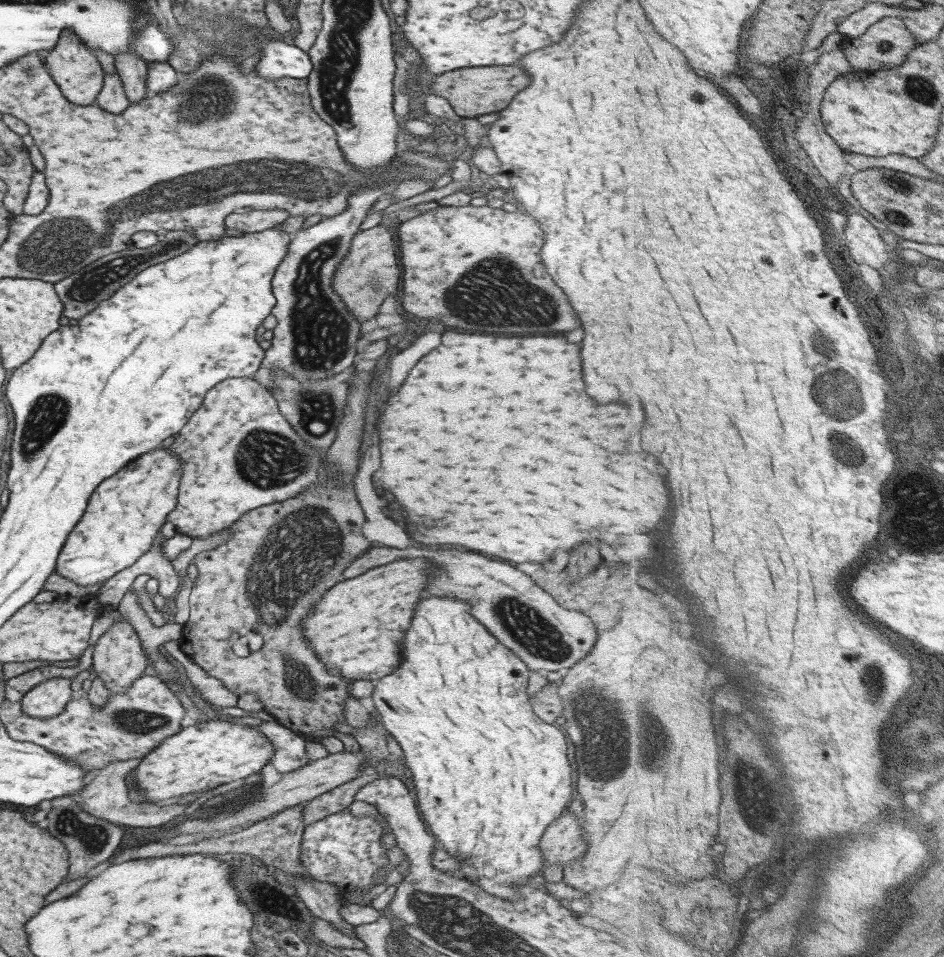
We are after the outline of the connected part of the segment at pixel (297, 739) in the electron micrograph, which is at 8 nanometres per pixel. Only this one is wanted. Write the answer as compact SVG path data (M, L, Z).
M247 721L247 725L260 730L260 733L272 744L269 764L277 772L291 772L309 764L304 757L305 738L277 724L276 721Z

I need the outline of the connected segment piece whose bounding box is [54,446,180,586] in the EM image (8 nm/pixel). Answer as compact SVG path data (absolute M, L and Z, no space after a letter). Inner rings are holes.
M160 446L151 452L138 456L119 469L113 476L102 480L88 498L85 510L77 524L69 531L56 558L54 573L78 584L93 586L102 584L116 572L131 566L143 553L146 553L157 538L161 525L177 502L180 464L178 458Z

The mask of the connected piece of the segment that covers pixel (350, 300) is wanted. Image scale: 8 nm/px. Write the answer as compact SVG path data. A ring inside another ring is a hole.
M385 220L372 228L355 233L342 263L336 266L332 276L332 291L336 292L340 301L357 322L374 317L378 314L377 308L382 305L383 300L389 294L395 295L399 280L395 250L397 250L397 242L395 242L395 236L387 231Z

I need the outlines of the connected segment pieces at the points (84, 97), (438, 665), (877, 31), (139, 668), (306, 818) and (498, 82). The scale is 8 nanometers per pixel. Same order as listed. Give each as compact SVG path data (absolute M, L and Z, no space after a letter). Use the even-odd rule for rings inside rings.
M61 31L54 47L45 56L44 67L58 86L61 94L73 104L87 106L95 102L102 85L103 71L85 43L69 31Z
M429 596L417 602L413 610L413 620L405 632L405 644L401 644L401 664L392 673L382 676L375 681L375 688L371 694L374 710L380 716L382 728L387 730L402 750L405 765L411 771L417 800L417 808L425 820L429 832L434 836L436 846L443 848L454 859L458 860L461 878L470 880L486 893L497 898L510 901L520 900L518 888L525 885L526 880L537 875L543 869L544 857L540 851L540 838L547 824L553 822L571 801L571 766L565 756L567 744L565 736L553 724L547 724L539 719L532 711L532 706L527 700L525 689L529 670L513 652L499 644L482 624L479 624L469 614L470 606L462 600L451 600L441 596Z
M888 17L876 22L869 30L857 38L851 38L853 50L847 52L849 62L853 70L879 70L885 65L899 66L903 65L910 52L917 46L916 38L908 29L906 22L901 17Z
M125 617L113 621L111 628L105 630L93 646L92 669L110 694L125 694L125 690L143 674L147 665L137 633L133 632L131 623Z
M374 771L365 772L363 775L359 775L345 784L340 784L324 792L319 797L307 801L304 805L304 810L302 810L304 826L311 824L311 821L315 822L324 816L329 816L329 814L348 808L351 801L353 801L357 789L378 777Z
M478 66L458 68L433 76L429 84L431 95L442 96L457 116L479 118L481 114L499 112L508 106L514 94L529 84L528 76L513 66Z

